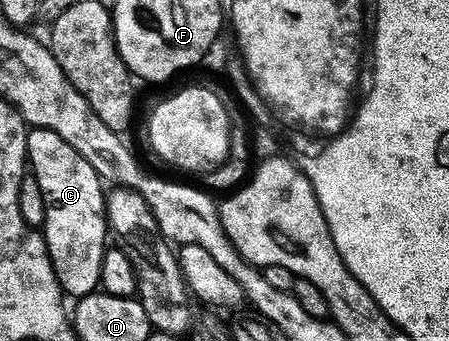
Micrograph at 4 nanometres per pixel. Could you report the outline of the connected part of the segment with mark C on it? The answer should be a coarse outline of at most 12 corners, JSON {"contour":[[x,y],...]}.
{"contour":[[30,128],[43,236],[62,294],[98,292],[101,176],[55,131]]}

